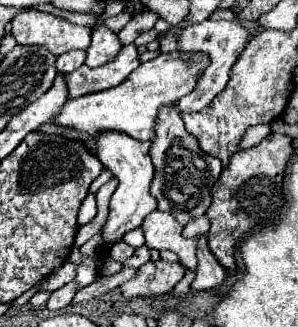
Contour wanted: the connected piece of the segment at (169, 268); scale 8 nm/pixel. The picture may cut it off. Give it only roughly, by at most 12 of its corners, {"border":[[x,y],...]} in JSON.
{"border":[[147,262],[121,286],[127,298],[157,296],[175,288],[179,262]]}

